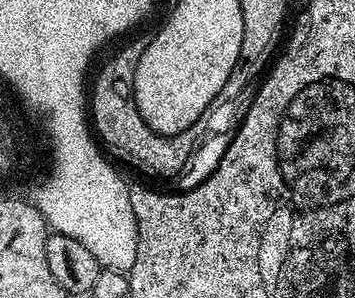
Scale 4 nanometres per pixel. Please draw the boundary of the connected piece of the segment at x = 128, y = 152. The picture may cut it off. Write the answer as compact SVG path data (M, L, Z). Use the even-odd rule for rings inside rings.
M141 39L126 48L124 52L119 53L113 65L109 65L109 69L99 68L93 80L97 84L97 93L92 93L95 99L95 117L97 117L95 125L99 125L94 132L103 133L101 137L109 141L118 162L123 161L149 177L172 176L174 178L187 167L192 154L199 145L196 128L187 128L185 131L177 132L174 136L163 136L161 133L156 133L146 126L134 101L134 93L121 93L121 85L125 85L125 89L134 89L135 71L133 67L138 67L138 65L133 65L133 61L139 61L149 46L147 39ZM125 69L129 69L129 77L121 77ZM117 81L121 81L121 85L117 85Z

